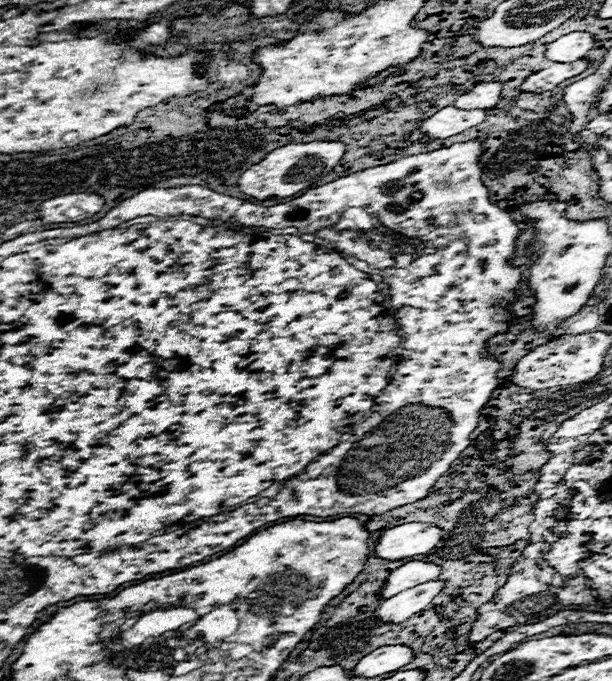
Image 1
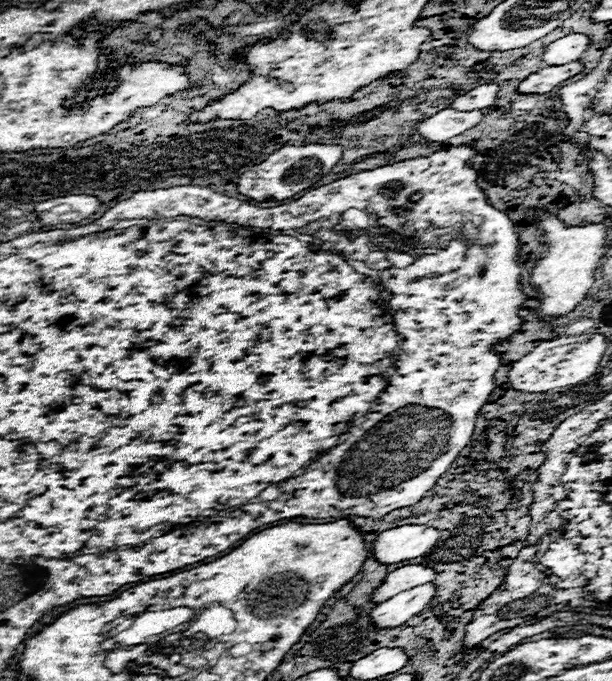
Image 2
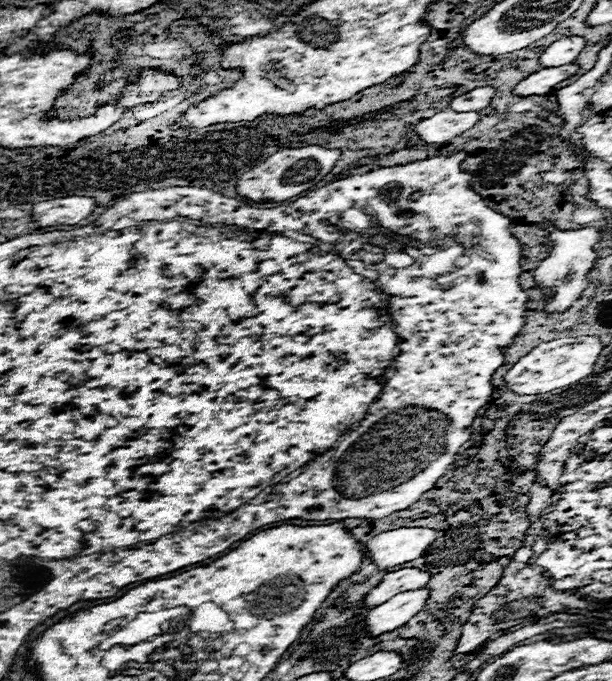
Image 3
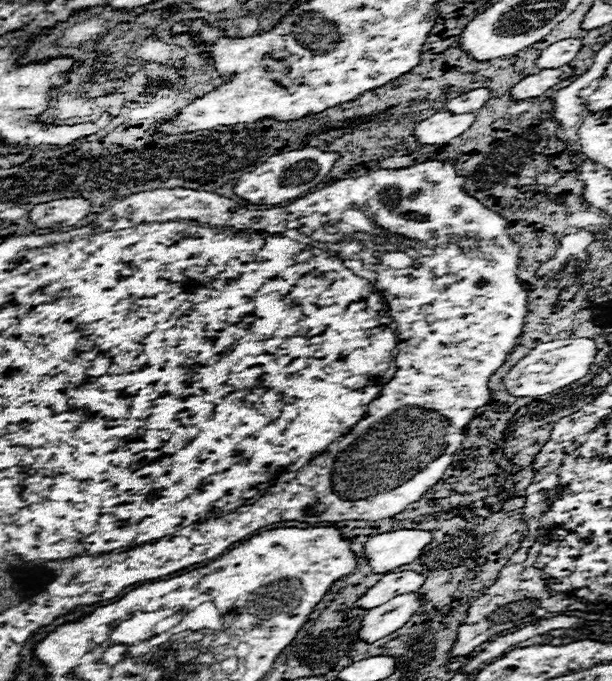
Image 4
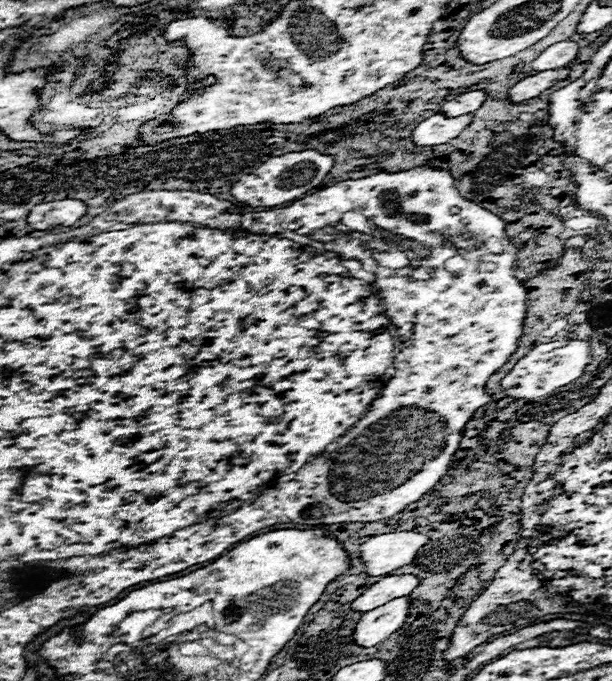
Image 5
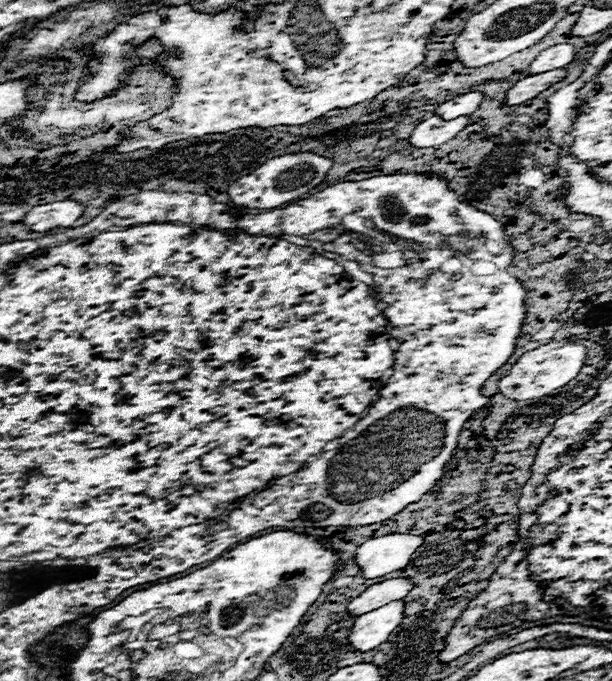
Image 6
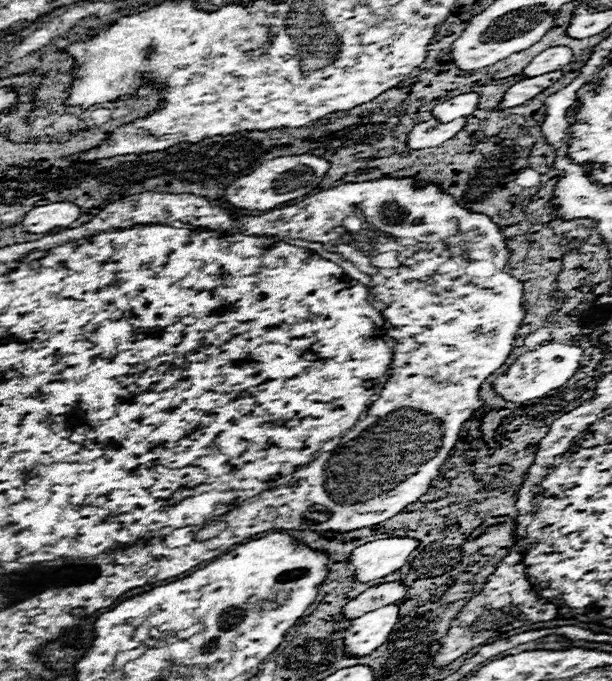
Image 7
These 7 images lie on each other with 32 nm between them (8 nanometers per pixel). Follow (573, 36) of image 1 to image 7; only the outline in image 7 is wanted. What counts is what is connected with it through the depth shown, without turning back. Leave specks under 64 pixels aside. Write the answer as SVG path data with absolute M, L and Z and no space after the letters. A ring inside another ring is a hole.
M554 46L540 52L532 62L522 70L522 76L540 76L544 72L562 70L566 64L572 62L572 52L566 46Z

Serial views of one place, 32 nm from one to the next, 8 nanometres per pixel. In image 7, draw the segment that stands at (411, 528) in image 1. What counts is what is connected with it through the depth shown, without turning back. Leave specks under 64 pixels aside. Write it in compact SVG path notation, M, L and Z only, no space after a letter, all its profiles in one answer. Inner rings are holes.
M386 538L358 546L350 554L354 566L354 580L370 582L390 572L400 570L408 562L408 554L418 546L412 538Z

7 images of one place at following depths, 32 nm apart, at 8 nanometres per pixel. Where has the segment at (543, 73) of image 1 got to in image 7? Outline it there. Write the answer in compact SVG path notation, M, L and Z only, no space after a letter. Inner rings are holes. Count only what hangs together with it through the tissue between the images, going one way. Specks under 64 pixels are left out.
M548 72L536 78L524 78L520 82L516 82L514 86L510 86L504 96L502 102L496 106L496 110L504 110L504 108L514 108L524 104L526 100L532 100L536 94L540 94L542 90L546 90L550 84L554 84L556 80L562 78L562 72Z

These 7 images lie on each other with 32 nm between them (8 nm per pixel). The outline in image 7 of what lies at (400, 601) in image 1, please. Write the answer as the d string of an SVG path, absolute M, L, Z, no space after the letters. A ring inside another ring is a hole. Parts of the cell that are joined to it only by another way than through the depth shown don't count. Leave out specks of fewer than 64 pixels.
M390 604L374 612L352 620L352 626L344 632L344 654L346 656L366 656L372 654L398 622L398 606Z

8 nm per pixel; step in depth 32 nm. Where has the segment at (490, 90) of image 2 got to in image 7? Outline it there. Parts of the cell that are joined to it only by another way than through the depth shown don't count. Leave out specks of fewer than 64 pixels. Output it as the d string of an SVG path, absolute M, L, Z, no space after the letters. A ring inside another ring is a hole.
M468 92L468 94L460 94L454 96L442 104L436 104L432 108L432 116L440 122L448 122L448 120L456 120L460 116L470 116L478 106L478 94L476 92Z

